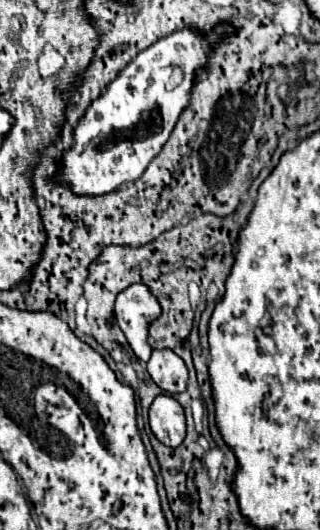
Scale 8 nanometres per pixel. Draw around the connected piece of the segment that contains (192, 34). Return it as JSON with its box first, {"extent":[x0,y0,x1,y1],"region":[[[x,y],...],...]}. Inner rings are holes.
{"extent":[53,22,239,196],"region":[[[219,22],[215,24],[209,32],[185,26],[155,44],[151,44],[147,50],[139,52],[119,74],[117,78],[107,86],[107,90],[95,98],[89,108],[85,110],[83,118],[77,122],[73,130],[73,146],[63,150],[63,154],[57,158],[57,170],[53,174],[53,182],[65,184],[73,194],[77,196],[103,196],[109,192],[119,190],[125,184],[133,184],[139,180],[149,166],[149,162],[161,152],[165,142],[169,140],[181,112],[189,106],[191,102],[191,90],[199,80],[199,74],[207,70],[209,58],[219,46],[225,36],[237,34],[239,28],[235,28],[231,22]],[[181,66],[183,68],[183,78],[181,82],[173,84],[173,70]]]}

